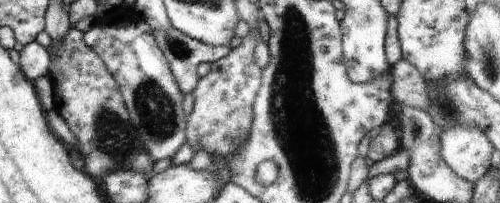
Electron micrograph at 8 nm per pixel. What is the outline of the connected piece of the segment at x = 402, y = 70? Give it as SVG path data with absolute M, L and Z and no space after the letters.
M402 58L391 66L390 73L392 81L390 93L395 104L426 111L430 105L430 99L426 93L425 79L420 75L420 71Z

